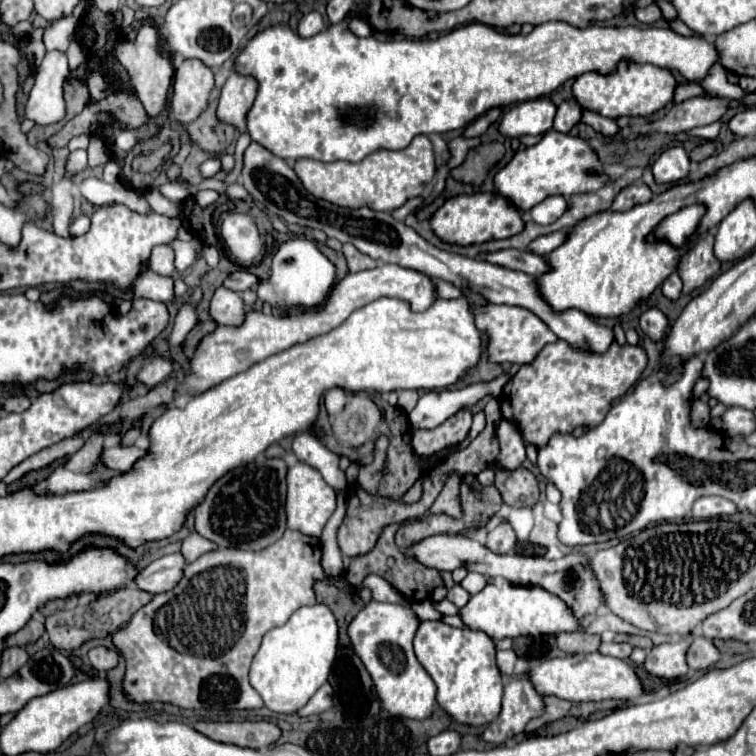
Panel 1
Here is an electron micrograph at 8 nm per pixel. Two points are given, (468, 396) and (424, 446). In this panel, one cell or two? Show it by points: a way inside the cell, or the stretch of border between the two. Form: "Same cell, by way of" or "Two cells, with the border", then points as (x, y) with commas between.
Two cells, with the border (412, 430), (431, 430), (437, 428), (445, 423), (447, 419), (456, 415), (461, 409), (470, 409)

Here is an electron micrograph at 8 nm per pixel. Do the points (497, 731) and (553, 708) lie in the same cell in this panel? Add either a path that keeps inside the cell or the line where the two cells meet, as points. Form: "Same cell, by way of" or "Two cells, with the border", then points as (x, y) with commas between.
Two cells, with the border (524, 735), (524, 730), (527, 726), (527, 723), (531, 721), (531, 719), (541, 717), (541, 715), (544, 715), (545, 702), (542, 696)

